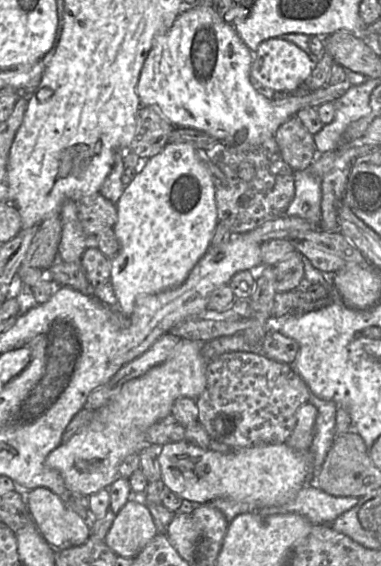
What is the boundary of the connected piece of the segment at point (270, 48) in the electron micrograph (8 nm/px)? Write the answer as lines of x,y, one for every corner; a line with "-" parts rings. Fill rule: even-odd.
281,37
264,40
252,54
250,78
261,91
294,93
305,86
314,68
313,61
301,48

